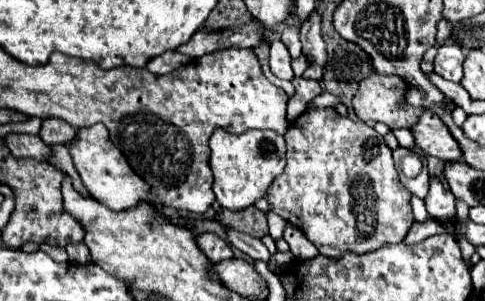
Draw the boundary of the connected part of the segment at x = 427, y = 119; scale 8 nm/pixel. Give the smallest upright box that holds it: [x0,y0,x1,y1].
[412,110,462,162]

